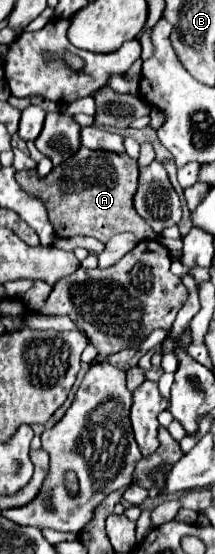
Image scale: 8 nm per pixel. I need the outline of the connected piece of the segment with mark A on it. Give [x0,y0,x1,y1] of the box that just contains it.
[16,148,156,244]

